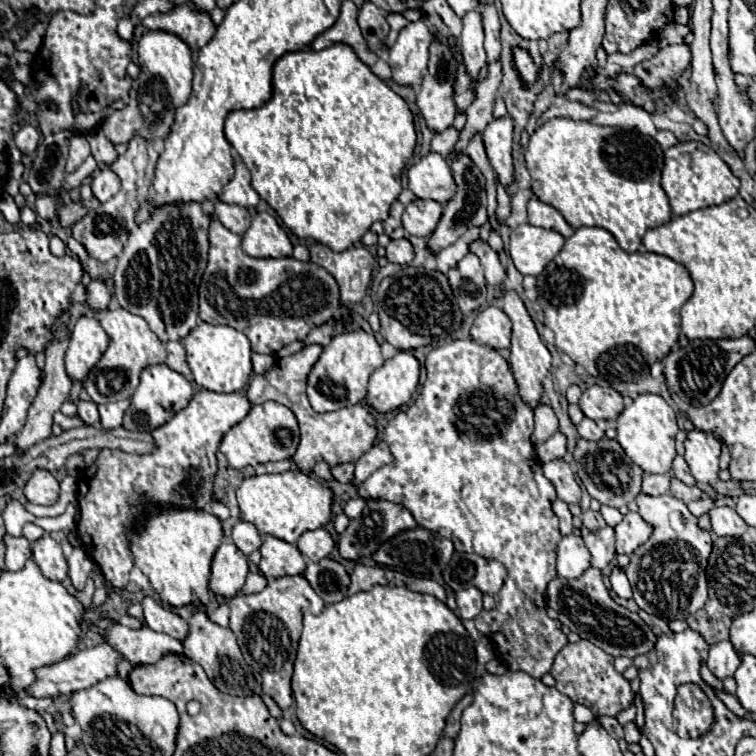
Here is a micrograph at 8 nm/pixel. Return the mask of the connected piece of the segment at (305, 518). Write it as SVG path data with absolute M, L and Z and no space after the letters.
M299 470L281 474L263 474L245 478L237 486L237 500L241 508L241 520L251 522L259 534L269 534L285 542L295 544L305 530L317 530L331 518L333 494L317 478Z

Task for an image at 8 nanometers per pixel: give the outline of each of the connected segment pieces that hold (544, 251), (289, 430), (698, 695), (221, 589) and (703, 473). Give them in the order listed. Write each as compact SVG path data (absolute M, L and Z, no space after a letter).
M521 224L511 232L509 256L523 276L539 276L563 248L563 244L565 238L553 230Z
M265 402L259 406L251 406L249 414L223 436L219 450L225 454L229 466L239 470L245 466L257 466L271 460L287 460L295 454L297 444L299 426L295 414L279 402Z
M683 684L675 696L675 732L681 738L697 738L709 732L713 722L713 706L697 684Z
M223 542L217 548L211 562L209 590L217 596L231 598L241 590L247 574L249 574L249 564L245 554L233 542Z
M689 430L685 440L685 460L699 486L713 486L719 480L721 444L701 430Z

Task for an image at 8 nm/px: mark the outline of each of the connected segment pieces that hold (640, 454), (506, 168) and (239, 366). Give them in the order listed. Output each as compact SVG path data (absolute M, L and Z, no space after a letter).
M641 394L637 396L617 418L617 442L625 450L625 454L649 474L663 474L671 470L675 458L675 434L677 416L673 408L657 394Z
M509 116L501 120L489 122L489 126L483 132L483 144L489 156L489 162L493 170L497 172L499 182L507 190L513 184L513 156L511 156L511 144L513 144L513 120Z
M203 320L183 338L187 350L187 362L193 372L193 378L199 386L213 392L239 392L247 386L249 376L253 374L251 366L251 344L243 332L237 332L229 326L215 326Z

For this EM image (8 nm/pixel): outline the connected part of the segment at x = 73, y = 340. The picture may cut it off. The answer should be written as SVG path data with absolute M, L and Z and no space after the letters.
M81 316L71 332L69 348L65 352L65 368L73 380L85 380L89 368L97 364L105 348L109 346L109 336L101 328L97 318Z

